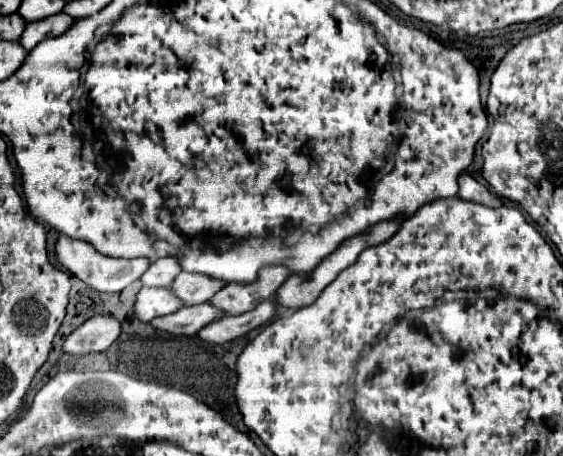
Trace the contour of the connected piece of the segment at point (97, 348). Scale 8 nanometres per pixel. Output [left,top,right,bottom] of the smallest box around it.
[62,316,120,356]

